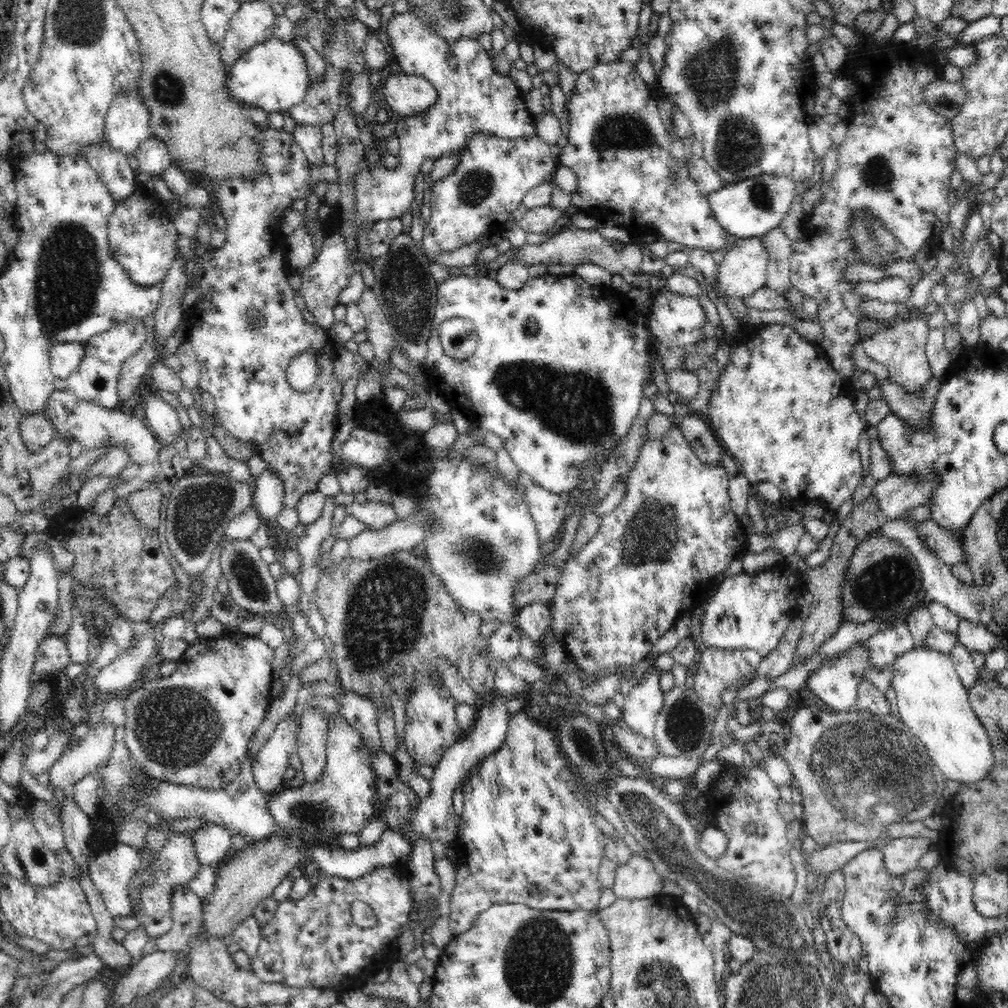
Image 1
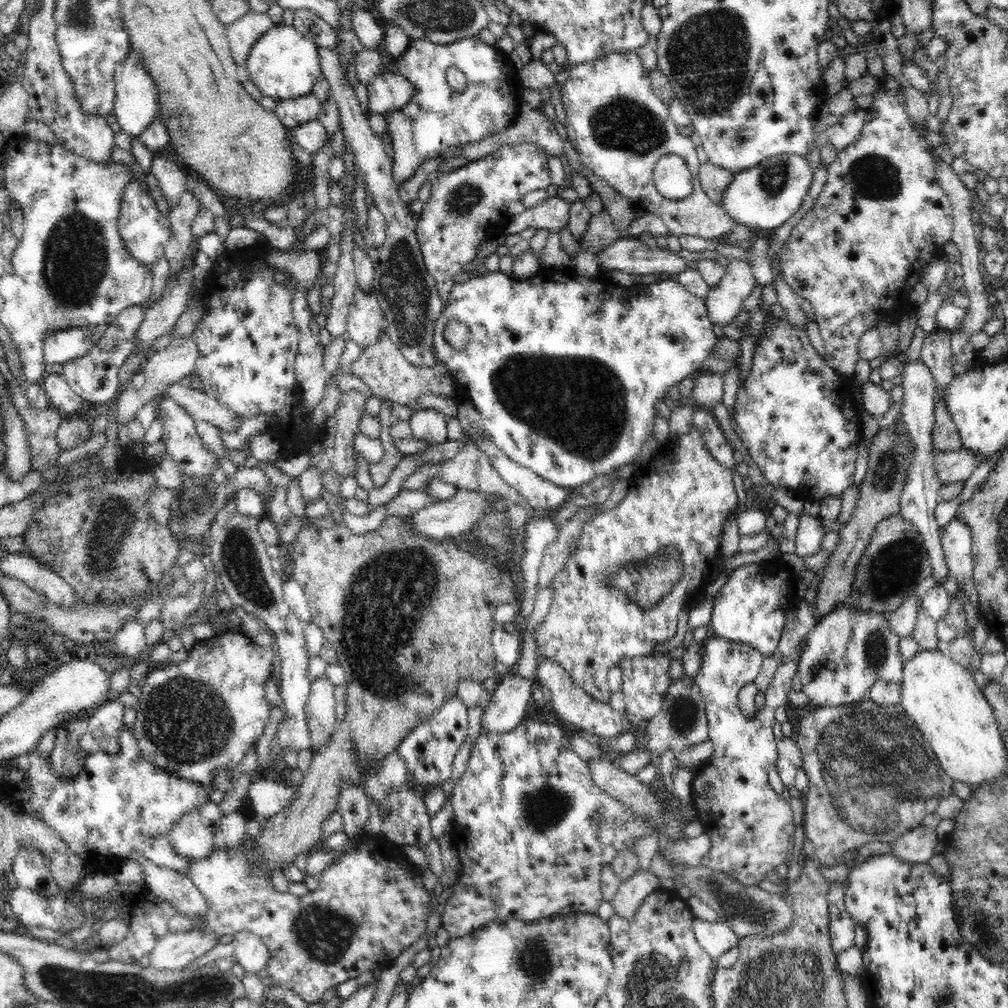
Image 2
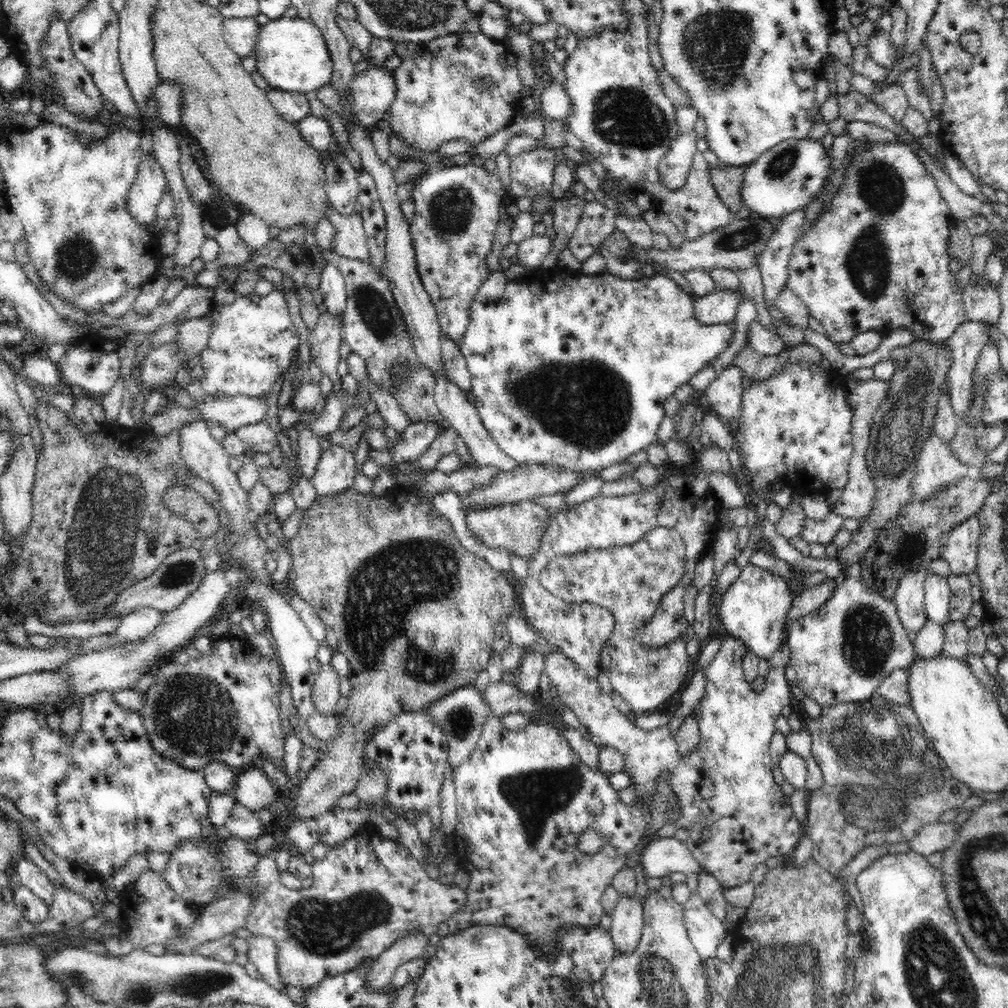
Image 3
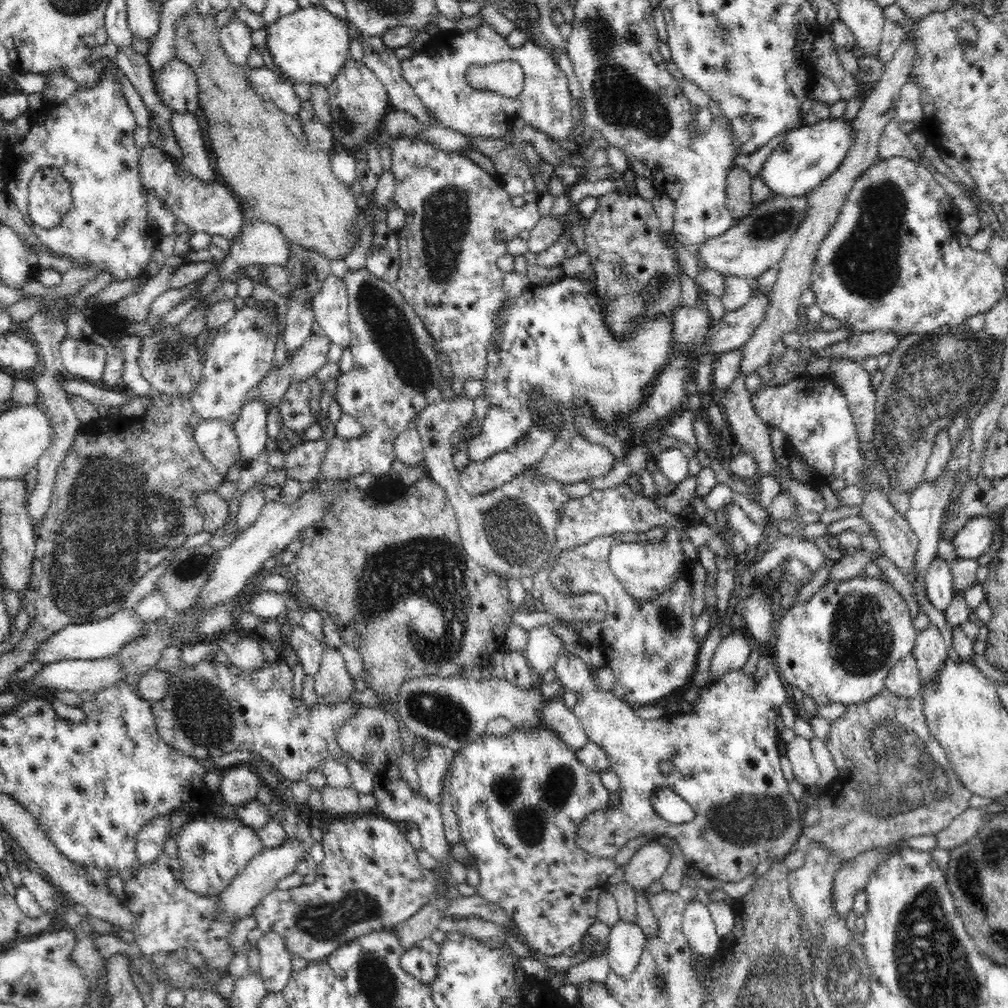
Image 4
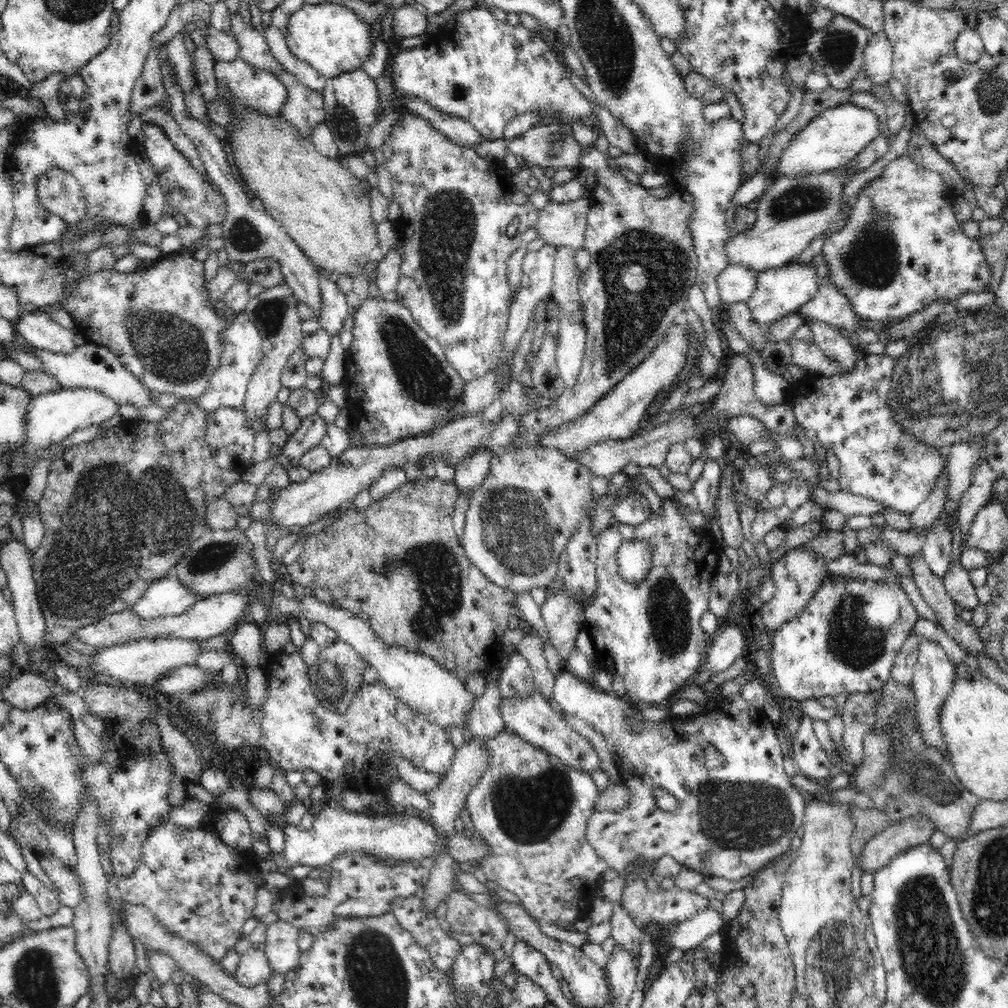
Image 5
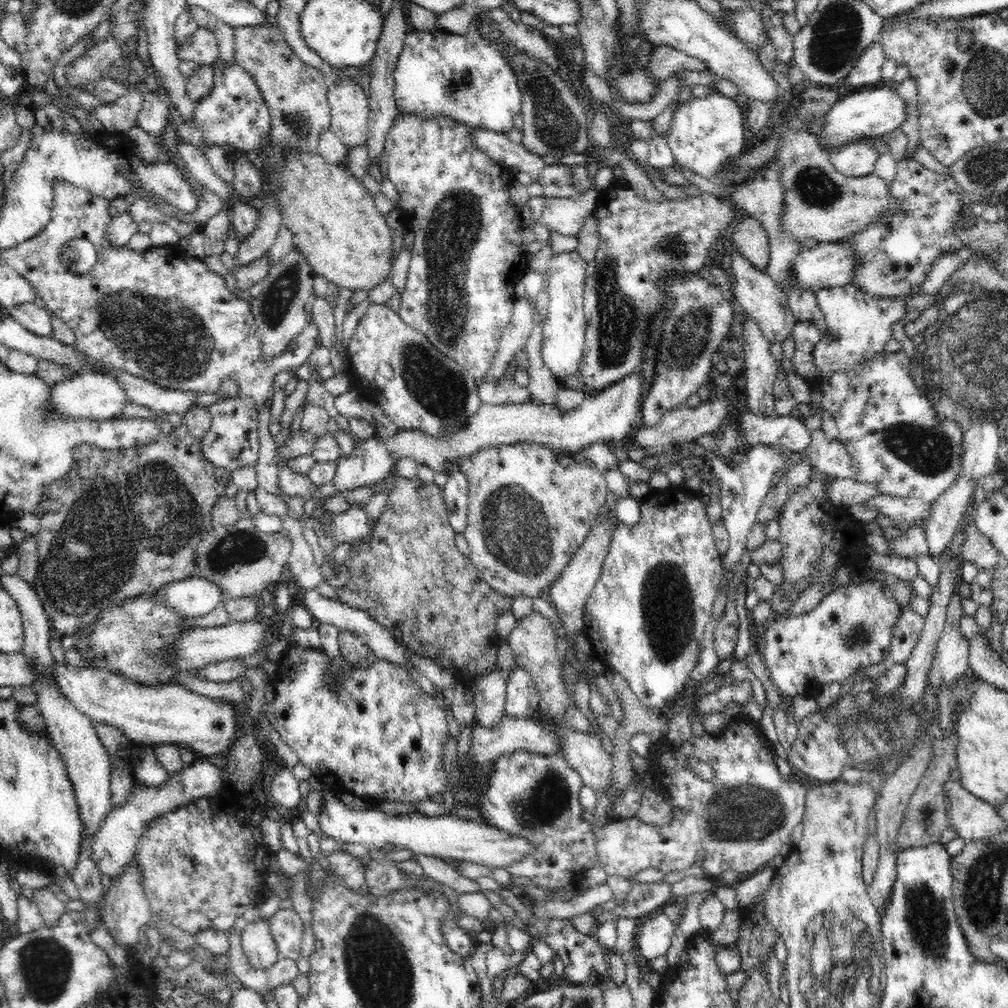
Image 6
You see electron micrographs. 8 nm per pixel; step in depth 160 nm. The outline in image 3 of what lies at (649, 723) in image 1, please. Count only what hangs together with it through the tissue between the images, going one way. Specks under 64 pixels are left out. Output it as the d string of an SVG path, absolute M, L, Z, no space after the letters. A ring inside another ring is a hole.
M656 527L632 546L556 556L540 576L540 583L550 594L568 603L596 604L612 613L615 625L607 644L612 659L608 676L613 690L630 703L631 712L637 716L657 710L686 684L691 673L693 660L687 654L685 633L662 648L636 644L634 637L638 628L652 620L664 594L687 577L687 563L688 552L679 534L672 529Z

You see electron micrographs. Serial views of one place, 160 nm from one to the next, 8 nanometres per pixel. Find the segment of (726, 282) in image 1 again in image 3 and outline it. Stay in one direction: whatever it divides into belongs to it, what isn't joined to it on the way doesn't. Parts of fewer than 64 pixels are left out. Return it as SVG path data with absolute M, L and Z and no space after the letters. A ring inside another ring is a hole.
M717 288L710 294L694 298L694 317L700 324L706 325L731 323L745 298L744 292L737 294Z

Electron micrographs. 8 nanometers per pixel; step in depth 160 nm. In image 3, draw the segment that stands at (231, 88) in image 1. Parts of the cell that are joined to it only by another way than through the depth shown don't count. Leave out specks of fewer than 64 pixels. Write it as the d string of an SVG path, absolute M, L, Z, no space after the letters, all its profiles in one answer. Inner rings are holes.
M280 17L260 29L253 48L258 72L272 88L308 94L331 84L333 61L322 32L312 19Z

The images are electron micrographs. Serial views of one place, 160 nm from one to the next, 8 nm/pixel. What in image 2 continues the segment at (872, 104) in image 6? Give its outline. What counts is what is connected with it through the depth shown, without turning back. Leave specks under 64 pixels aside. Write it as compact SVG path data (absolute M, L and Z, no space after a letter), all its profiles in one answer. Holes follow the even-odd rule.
M788 153L773 157L736 174L719 203L735 224L742 223L754 233L772 232L800 210L814 180L814 172L807 158Z

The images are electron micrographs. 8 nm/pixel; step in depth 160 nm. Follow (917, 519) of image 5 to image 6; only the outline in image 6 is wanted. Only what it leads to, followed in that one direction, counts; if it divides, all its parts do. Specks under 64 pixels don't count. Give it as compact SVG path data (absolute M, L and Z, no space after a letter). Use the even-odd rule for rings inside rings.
M917 521L916 523L911 523L911 525L912 527L908 528L907 531L904 530L904 534L901 537L888 540L891 552L894 556L912 559L921 555L930 555L924 532L926 523Z

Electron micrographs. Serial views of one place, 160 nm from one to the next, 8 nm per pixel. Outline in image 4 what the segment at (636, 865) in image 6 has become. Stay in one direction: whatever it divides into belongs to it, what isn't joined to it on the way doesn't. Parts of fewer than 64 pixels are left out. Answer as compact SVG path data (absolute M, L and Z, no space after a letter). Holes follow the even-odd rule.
M562 654L558 660L556 660L555 665L553 666L556 674L556 678L561 681L562 684L562 689L568 689L572 690L576 693L577 696L577 702L574 704L574 709L571 710L575 715L576 718L580 721L580 724L582 724L584 732L586 735L588 735L589 740L592 740L592 742L598 744L600 748L604 749L604 752L608 755L608 758L610 759L610 769L612 769L619 778L619 784L620 784L620 793L621 793L621 801L618 805L616 805L613 809L602 809L596 812L593 812L592 814L589 814L584 822L580 824L578 828L578 832L576 832L576 842L578 843L578 847L582 849L583 851L588 852L588 854L591 854L592 856L597 856L598 858L601 858L603 860L612 860L618 850L622 848L626 844L626 842L630 842L632 838L638 838L638 836L644 836L644 834L648 834L648 836L658 836L656 839L657 840L659 837L668 837L669 839L673 839L674 841L677 842L678 846L680 847L680 850L682 850L682 854L684 854L684 862L687 864L688 867L692 867L694 869L697 869L699 872L701 872L703 875L706 875L708 877L716 878L716 880L722 880L722 882L738 882L742 880L743 878L746 878L749 874L753 874L754 869L760 862L766 861L779 861L782 860L783 857L785 857L788 853L790 853L793 850L793 847L795 846L795 842L799 839L799 837L802 835L802 829L804 827L803 824L803 815L800 814L800 806L798 805L798 801L796 801L796 798L792 795L792 792L789 790L789 784L788 781L786 781L786 778L784 777L784 774L782 773L782 766L780 765L780 752L778 751L778 742L780 740L779 738L779 733L776 731L776 716L778 716L778 711L776 711L784 702L786 702L786 688L784 687L784 681L782 680L782 677L780 676L780 673L776 670L776 667L774 666L773 662L771 662L767 672L766 676L760 680L756 680L754 678L750 678L750 676L747 676L742 669L738 669L737 671L732 671L732 672L724 672L722 676L717 677L716 679L713 680L712 684L710 686L700 690L699 697L697 700L693 703L694 705L694 710L690 713L684 713L684 714L678 714L678 716L674 716L674 718L668 718L668 720L664 720L664 718L656 718L656 719L651 719L651 720L645 720L644 718L641 718L638 716L636 713L636 707L630 706L630 703L627 703L624 699L617 698L614 696L612 691L604 691L597 689L597 687L594 685L594 676L590 675L590 671L588 671L588 667L586 665L586 662L582 660L582 658L579 658L578 656L572 655L572 654ZM656 788L670 788L673 790L673 792L676 792L684 801L688 802L692 809L694 809L694 818L690 822L686 822L686 824L672 824L671 822L668 822L667 820L664 820L655 810L654 807L652 806L652 794L656 792Z

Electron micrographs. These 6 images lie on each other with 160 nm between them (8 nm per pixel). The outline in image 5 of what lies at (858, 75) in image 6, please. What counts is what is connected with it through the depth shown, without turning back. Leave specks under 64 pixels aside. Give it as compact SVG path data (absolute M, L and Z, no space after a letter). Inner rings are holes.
M882 30L868 41L863 64L864 73L868 75L872 85L882 85L893 78L892 64L892 43Z

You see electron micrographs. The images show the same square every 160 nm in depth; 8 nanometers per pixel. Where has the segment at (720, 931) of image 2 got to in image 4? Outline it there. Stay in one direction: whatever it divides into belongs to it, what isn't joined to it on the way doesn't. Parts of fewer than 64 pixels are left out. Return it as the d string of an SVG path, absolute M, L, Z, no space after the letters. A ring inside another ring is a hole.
M692 900L686 904L686 910L683 914L682 930L684 936L689 940L689 943L693 946L693 951L696 955L708 955L708 957L714 957L721 945L721 937L717 934L717 928L713 921L713 916L709 911L709 908L700 903L698 900Z

